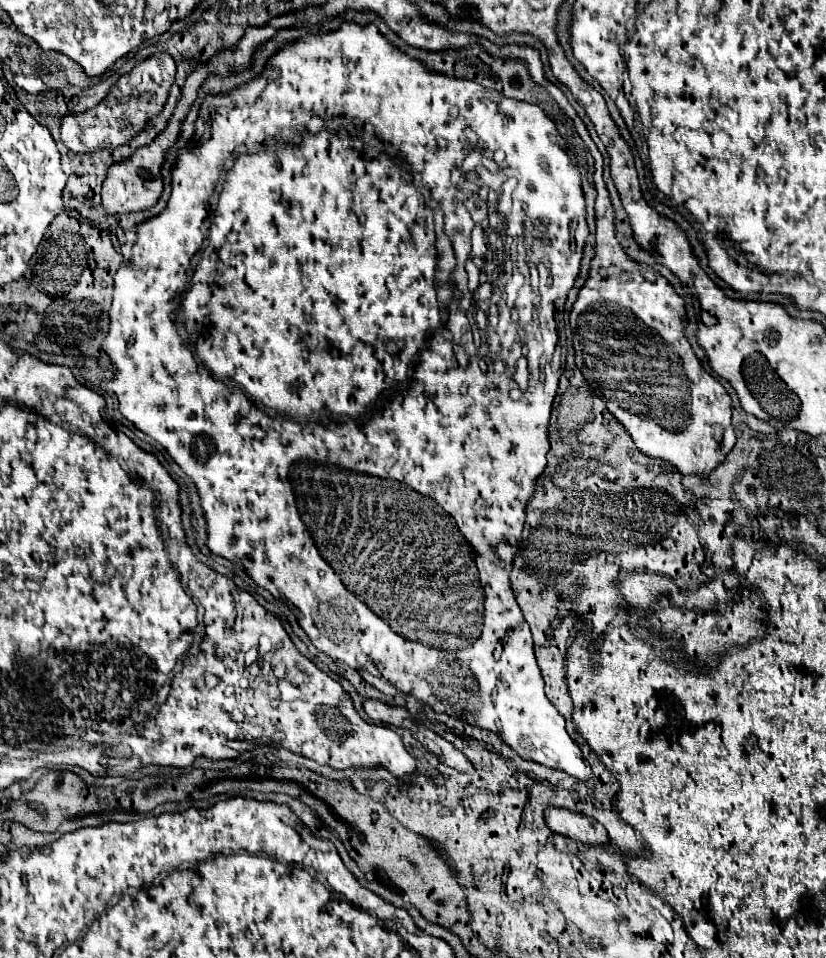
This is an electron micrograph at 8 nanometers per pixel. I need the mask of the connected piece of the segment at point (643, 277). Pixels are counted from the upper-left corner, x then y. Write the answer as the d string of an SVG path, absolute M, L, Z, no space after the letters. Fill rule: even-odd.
M487 38L479 40L487 52L515 54L529 62L529 74L533 80L541 84L575 122L575 130L595 158L597 248L589 278L569 316L577 368L583 372L593 392L605 400L609 412L627 428L635 446L643 454L667 460L681 474L709 474L735 446L731 398L723 384L705 372L685 338L685 300L655 268L629 258L617 240L615 210L603 182L603 156L563 90L547 80L539 50L533 46L497 44ZM719 432L721 438L717 438Z

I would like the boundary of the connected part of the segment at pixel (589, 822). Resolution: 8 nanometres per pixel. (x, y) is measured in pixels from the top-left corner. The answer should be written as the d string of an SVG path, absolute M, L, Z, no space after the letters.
M547 806L545 808L545 822L551 830L565 834L569 838L575 838L575 840L581 840L587 844L607 844L607 830L595 818L589 818L585 814L577 814L575 810L561 810L559 806Z

